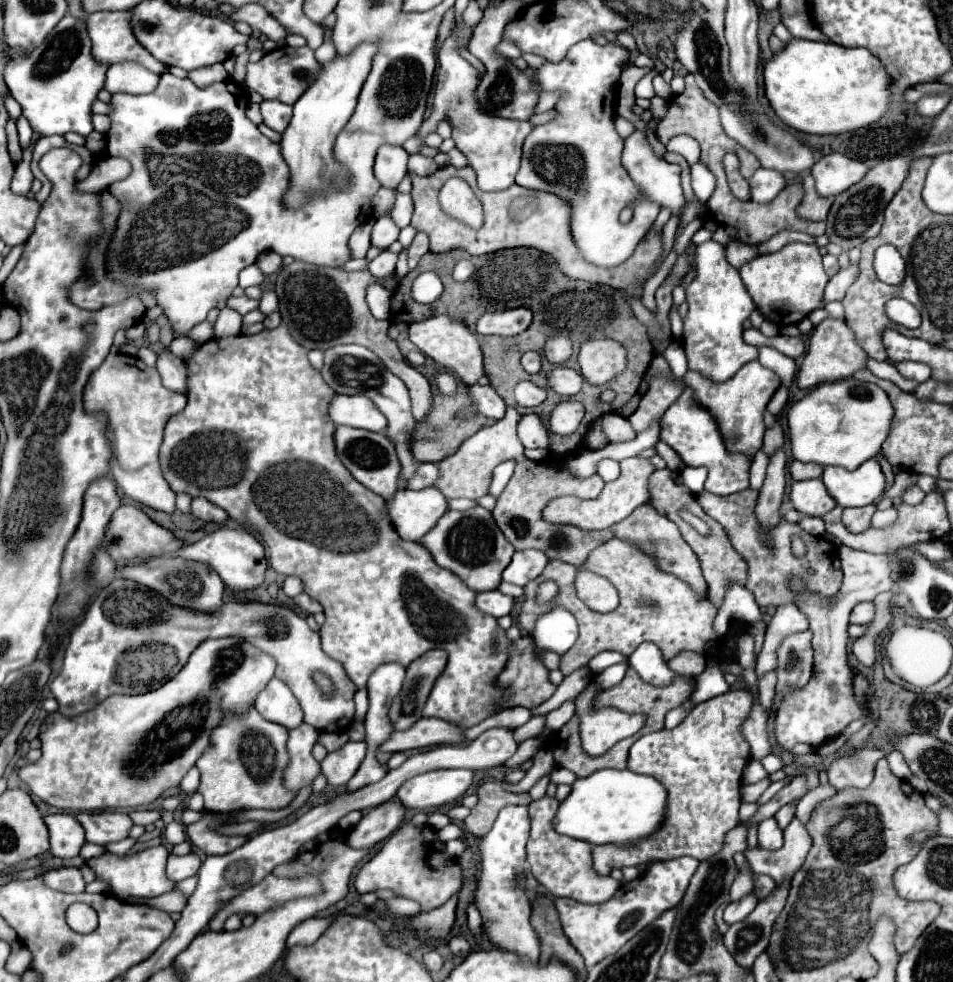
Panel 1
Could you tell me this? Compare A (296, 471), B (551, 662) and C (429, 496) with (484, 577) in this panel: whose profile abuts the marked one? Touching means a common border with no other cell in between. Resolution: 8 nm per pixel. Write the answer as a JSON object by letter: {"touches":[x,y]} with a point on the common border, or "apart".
{"A":{"touches":[446,568]},"B":"apart","C":{"touches":[433,527]}}

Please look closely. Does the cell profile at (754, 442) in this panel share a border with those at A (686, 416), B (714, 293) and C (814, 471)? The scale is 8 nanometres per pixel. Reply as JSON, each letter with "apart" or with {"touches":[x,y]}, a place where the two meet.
{"A":{"touches":[716,421]},"B":{"touches":[725,379]},"C":"apart"}

